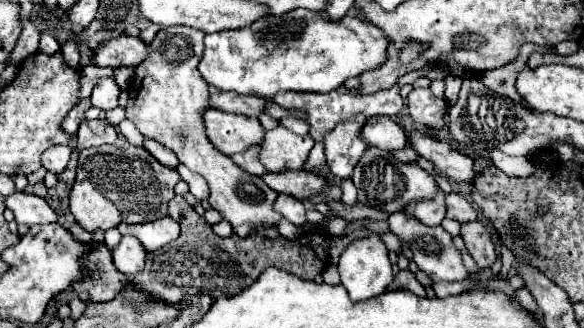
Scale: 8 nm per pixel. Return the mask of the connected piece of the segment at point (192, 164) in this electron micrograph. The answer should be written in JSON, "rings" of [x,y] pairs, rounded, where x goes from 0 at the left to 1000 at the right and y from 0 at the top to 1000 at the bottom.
{"rings":[[[312,76],[271,95],[271,107],[264,113],[264,125],[257,137],[257,168],[233,204],[233,229],[229,229],[226,259],[219,271],[216,363],[226,369],[247,418],[264,424],[264,430],[277,436],[281,448],[295,454],[301,466],[301,479],[308,485],[308,497],[318,503],[325,521],[342,527],[360,564],[356,619],[363,625],[363,637],[370,637],[401,692],[401,710],[408,723],[425,723],[425,716],[432,716],[432,698],[438,680],[459,680],[459,686],[479,680],[483,655],[466,637],[466,619],[473,613],[476,588],[469,576],[462,576],[445,540],[414,521],[390,473],[377,466],[366,442],[360,442],[356,412],[349,405],[346,351],[360,326],[360,308],[356,308],[360,302],[360,265],[346,241],[346,229],[339,223],[339,192],[342,192],[346,149],[349,149],[349,107],[353,101],[346,101],[339,88],[312,82]]]}

